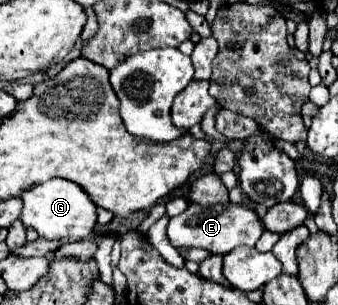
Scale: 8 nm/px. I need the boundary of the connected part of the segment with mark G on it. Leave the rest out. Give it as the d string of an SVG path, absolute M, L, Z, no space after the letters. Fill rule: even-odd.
M50 179L40 183L20 195L22 199L22 215L20 221L26 229L38 231L42 239L86 239L96 227L96 205L88 199L88 195L74 183L66 179Z

